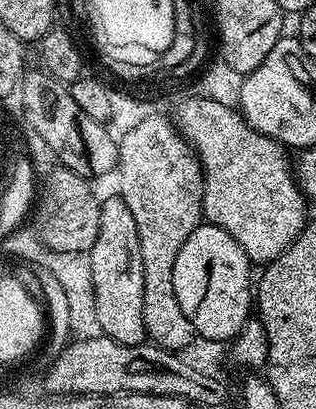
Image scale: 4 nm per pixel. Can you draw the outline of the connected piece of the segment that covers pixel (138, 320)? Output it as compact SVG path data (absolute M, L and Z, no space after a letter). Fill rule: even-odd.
M111 194L100 203L100 234L89 248L88 265L91 282L96 294L96 315L103 336L112 338L124 346L147 343L144 326L144 266L140 258L140 238L132 210L121 196Z

